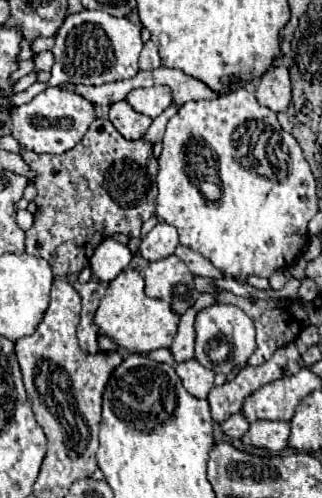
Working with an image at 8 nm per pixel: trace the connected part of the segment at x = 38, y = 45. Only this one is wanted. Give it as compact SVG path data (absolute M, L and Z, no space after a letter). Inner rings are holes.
M51 36L51 38L35 38L33 44L31 44L31 50L33 50L33 54L37 56L37 54L43 52L43 50L51 50L53 44L55 44L55 36Z

